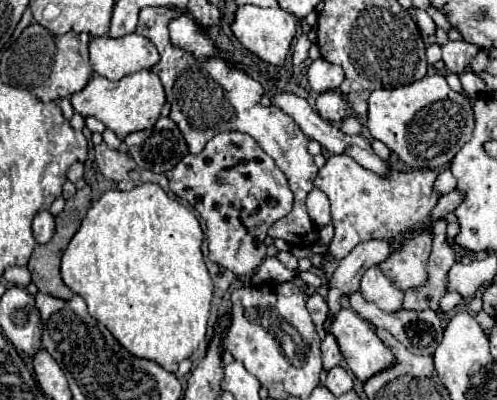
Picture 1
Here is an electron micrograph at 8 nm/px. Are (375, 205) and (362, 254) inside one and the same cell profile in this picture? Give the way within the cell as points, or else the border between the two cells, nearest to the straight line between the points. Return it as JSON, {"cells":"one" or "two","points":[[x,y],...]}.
{"cells":"two","points":[[338,263],[359,243],[370,241],[371,239],[393,242],[396,238],[402,238]]}

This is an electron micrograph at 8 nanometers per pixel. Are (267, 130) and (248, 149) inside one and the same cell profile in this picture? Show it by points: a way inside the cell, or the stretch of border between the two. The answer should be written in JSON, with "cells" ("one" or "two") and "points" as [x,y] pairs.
{"cells":"two","points":[[210,141],[215,135],[227,131],[246,133],[257,141],[259,147],[269,157],[272,157],[275,165],[283,171]]}

